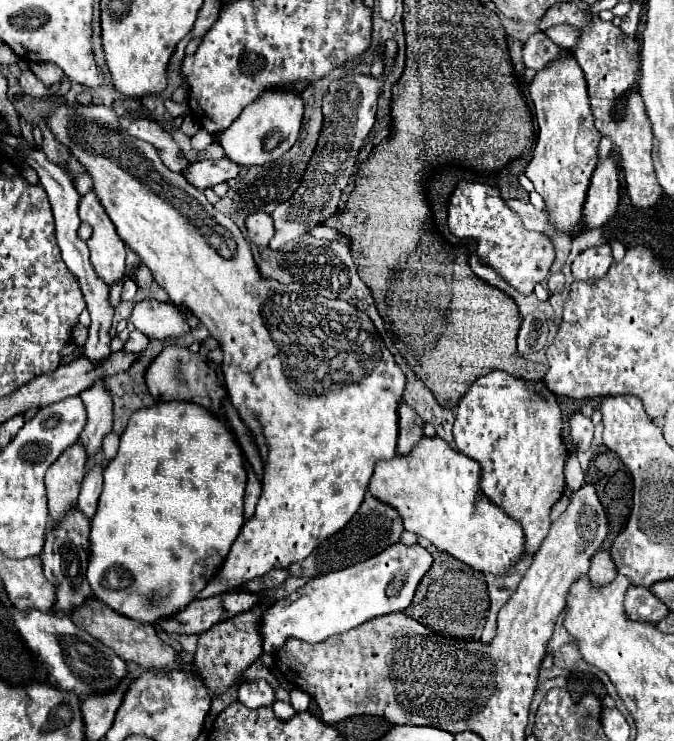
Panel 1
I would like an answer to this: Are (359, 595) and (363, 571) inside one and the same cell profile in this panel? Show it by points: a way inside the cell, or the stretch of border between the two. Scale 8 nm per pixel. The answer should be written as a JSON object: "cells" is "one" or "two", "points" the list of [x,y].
{"cells":"one","points":[[365,583]]}

